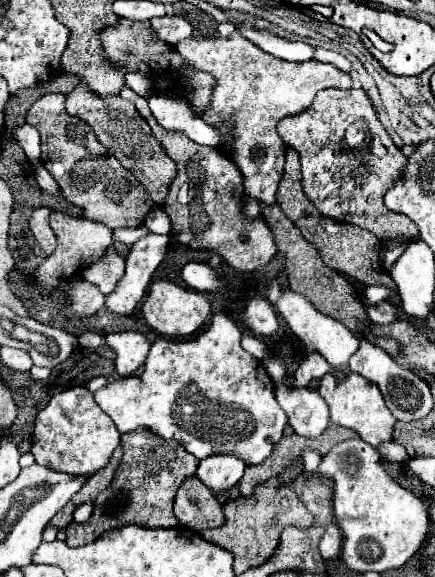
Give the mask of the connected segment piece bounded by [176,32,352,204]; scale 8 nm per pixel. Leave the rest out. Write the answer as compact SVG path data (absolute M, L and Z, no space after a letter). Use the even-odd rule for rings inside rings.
M234 32L230 38L220 36L188 38L182 40L176 46L176 50L180 52L180 56L184 56L184 64L188 64L192 70L208 72L216 80L210 96L210 106L202 112L202 118L206 120L206 124L220 130L222 136L220 150L242 172L246 194L266 204L274 204L278 182L284 172L284 154L286 154L286 144L276 132L278 120L306 110L312 104L318 90L352 88L350 74L340 72L340 68L332 64L316 60L310 62L278 60L262 52L254 44L250 44L238 32Z

